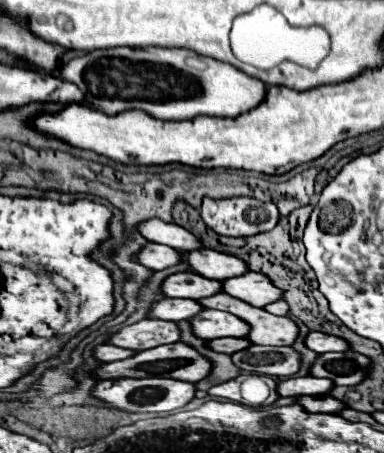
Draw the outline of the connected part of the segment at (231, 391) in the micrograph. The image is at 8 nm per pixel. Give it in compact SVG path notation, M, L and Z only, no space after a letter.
M238 376L234 380L228 380L224 384L216 384L208 390L210 396L218 396L218 398L226 398L226 400L234 400L234 402L240 402L242 400L242 382L244 382L244 376Z

